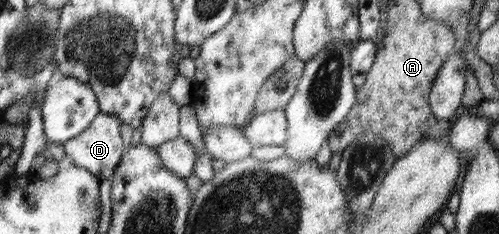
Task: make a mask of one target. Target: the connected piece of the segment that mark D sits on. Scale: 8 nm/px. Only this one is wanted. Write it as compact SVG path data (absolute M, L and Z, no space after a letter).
M100 112L89 129L62 145L66 158L69 158L74 166L87 169L91 174L99 176L103 180L110 179L118 169L124 155L123 152L125 152L125 144L121 140L121 119L115 115L109 116L109 114Z

